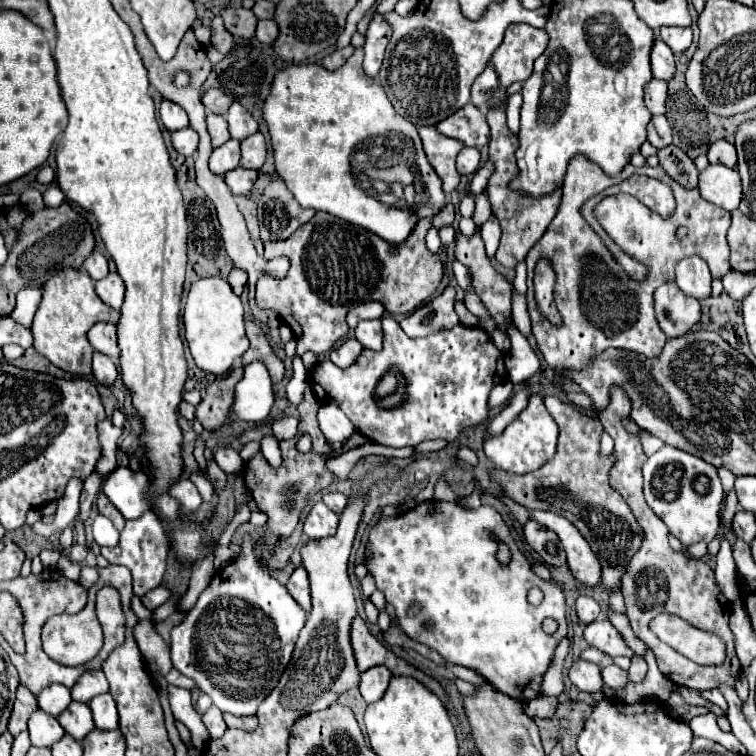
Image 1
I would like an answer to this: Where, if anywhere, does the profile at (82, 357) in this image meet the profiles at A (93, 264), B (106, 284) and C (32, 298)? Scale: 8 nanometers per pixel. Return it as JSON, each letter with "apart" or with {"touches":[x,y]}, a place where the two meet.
{"A":{"touches":[88,275]},"B":{"touches":[102,299]},"C":{"touches":[36,308]}}

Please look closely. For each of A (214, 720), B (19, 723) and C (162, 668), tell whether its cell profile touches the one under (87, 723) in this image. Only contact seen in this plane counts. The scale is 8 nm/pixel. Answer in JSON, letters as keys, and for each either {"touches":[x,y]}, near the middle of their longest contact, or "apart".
{"A":"apart","B":"apart","C":"apart"}

